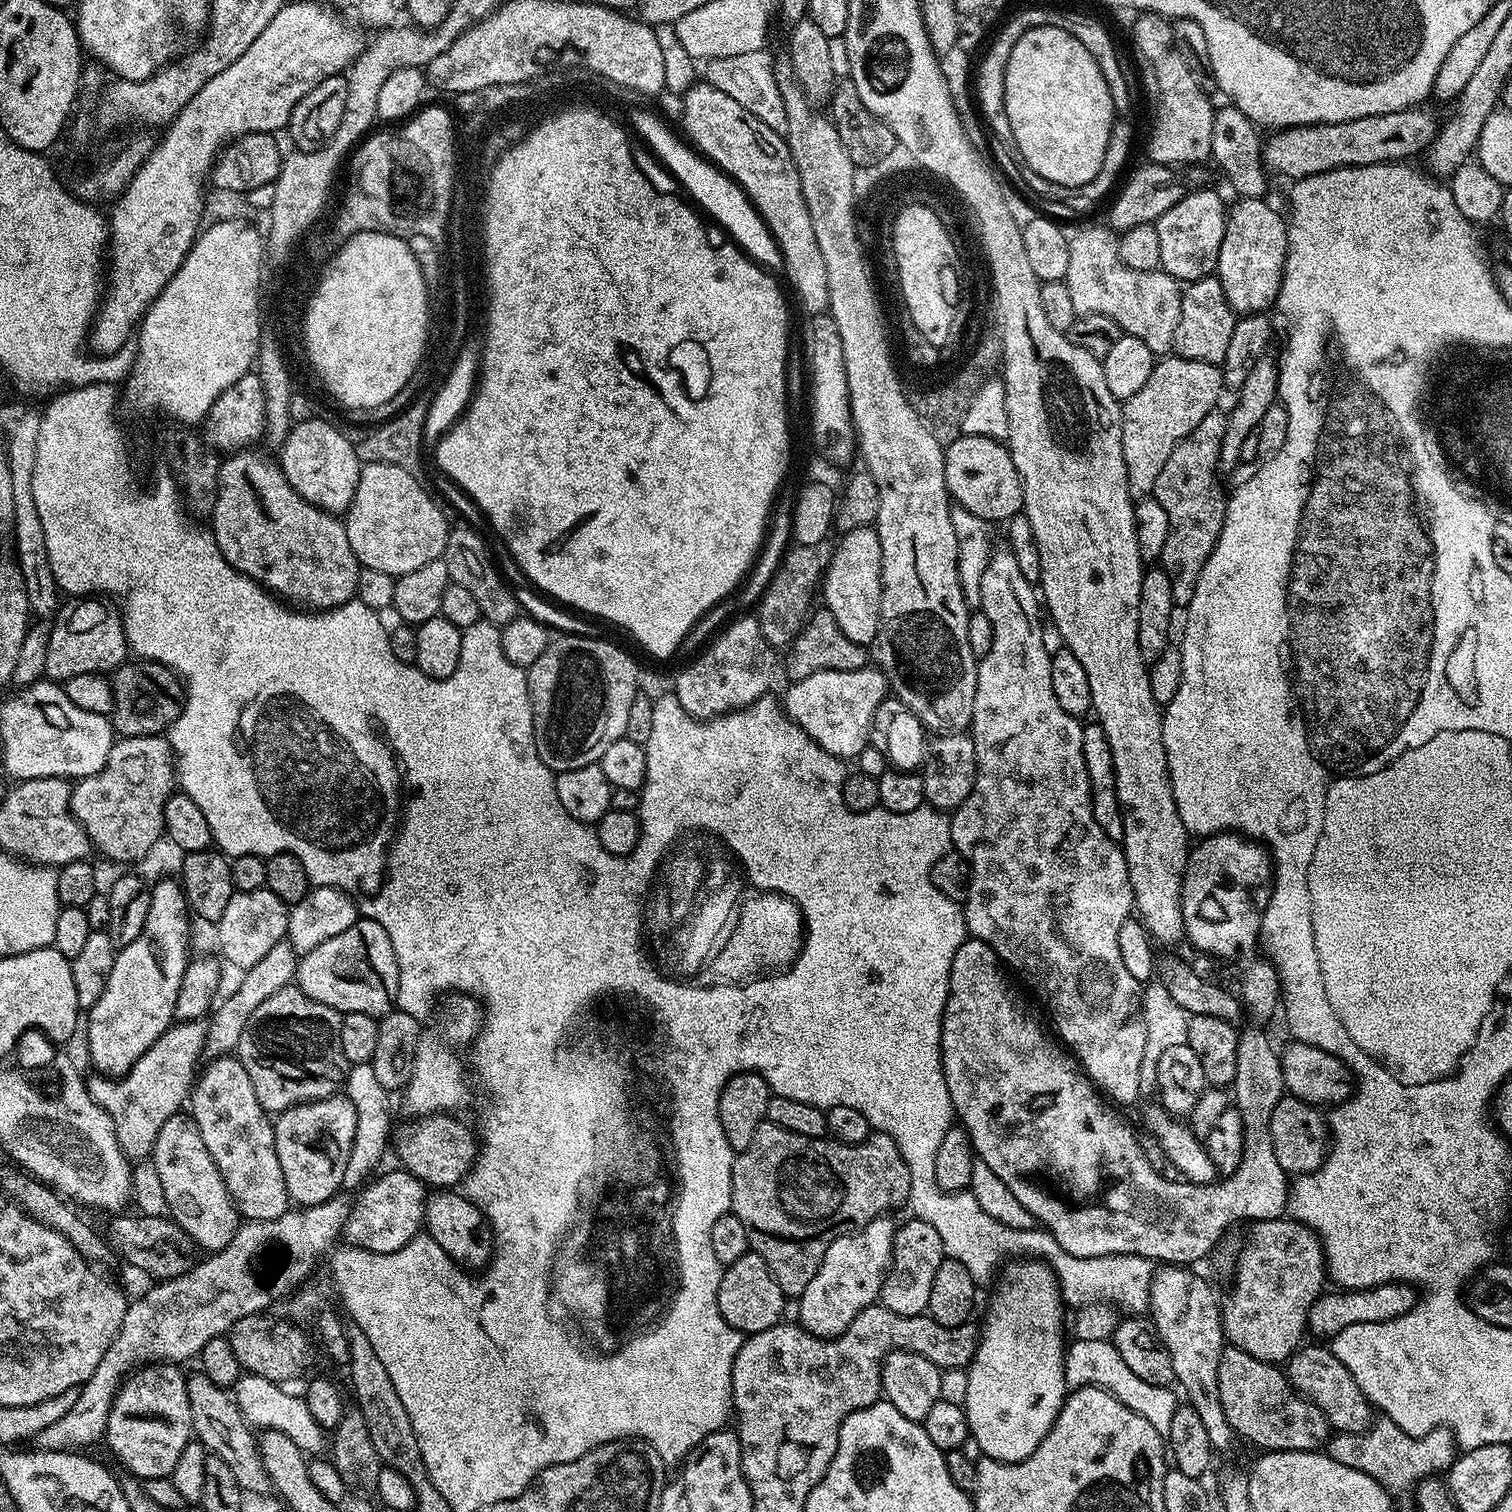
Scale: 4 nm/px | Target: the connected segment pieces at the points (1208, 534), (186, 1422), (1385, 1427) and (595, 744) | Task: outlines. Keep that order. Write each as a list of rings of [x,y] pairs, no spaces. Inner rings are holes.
[[[1213,410],[1210,414],[1206,414],[1206,418],[1202,418],[1202,422],[1198,422],[1198,426],[1194,426],[1194,430],[1190,430],[1190,434],[1186,438],[1182,438],[1182,442],[1178,442],[1178,446],[1174,446],[1174,454],[1170,454],[1170,458],[1166,458],[1166,466],[1162,466],[1162,474],[1158,474],[1158,482],[1154,482],[1154,486],[1152,487],[1151,495],[1158,502],[1158,506],[1162,506],[1162,510],[1166,510],[1166,518],[1170,518],[1170,534],[1166,534],[1166,546],[1162,546],[1162,554],[1160,555],[1158,564],[1170,578],[1172,602],[1173,605],[1176,606],[1186,606],[1194,598],[1194,586],[1198,586],[1198,578],[1202,574],[1202,566],[1206,566],[1206,558],[1210,558],[1210,554],[1214,550],[1214,546],[1222,534],[1226,496],[1225,493],[1220,493],[1220,484],[1216,481],[1216,476],[1218,477],[1218,469],[1220,466],[1222,434],[1226,434],[1227,425],[1228,417],[1225,413]]]
[[[148,1362],[137,1367],[121,1383],[110,1410],[106,1444],[141,1481],[171,1477],[182,1450],[193,1439],[188,1382],[175,1363]]]
[[[1387,1418],[1377,1419],[1364,1432],[1333,1435],[1326,1445],[1328,1455],[1342,1462],[1342,1466],[1350,1466],[1354,1470],[1362,1470],[1362,1474],[1370,1474],[1370,1478],[1389,1490],[1408,1490],[1419,1480],[1447,1473],[1454,1459],[1452,1448],[1454,1449],[1454,1441],[1448,1428],[1435,1428],[1425,1436],[1411,1436]]]
[[[557,635],[549,639],[542,658],[526,670],[538,758],[553,774],[600,761],[610,742],[623,737],[630,702],[638,695],[638,666],[631,654],[608,640],[596,639],[595,635]]]

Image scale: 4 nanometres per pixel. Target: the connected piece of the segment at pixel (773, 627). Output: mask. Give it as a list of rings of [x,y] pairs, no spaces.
[[[792,546],[787,549],[773,574],[772,581],[758,601],[758,619],[766,642],[773,646],[791,645],[796,635],[803,630],[813,611],[812,598],[817,597],[822,584],[822,556],[812,546]]]

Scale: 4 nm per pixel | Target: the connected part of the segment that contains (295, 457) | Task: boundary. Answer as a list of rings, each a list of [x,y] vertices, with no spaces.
[[[313,418],[293,423],[284,445],[278,449],[278,463],[286,474],[286,482],[314,506],[333,514],[348,511],[358,486],[362,462],[356,457],[356,445],[324,420]]]

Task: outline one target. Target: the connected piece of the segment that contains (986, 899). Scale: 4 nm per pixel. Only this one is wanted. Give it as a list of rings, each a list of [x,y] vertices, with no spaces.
[[[1000,546],[993,551],[990,562],[986,566],[986,571],[982,573],[982,594],[980,595],[979,611],[986,614],[986,618],[990,618],[990,626],[994,626],[994,642],[990,642],[990,650],[984,656],[979,657],[976,666],[976,697],[974,698],[974,714],[972,715],[972,722],[970,725],[970,735],[974,742],[974,754],[976,755],[976,781],[974,782],[974,790],[966,798],[966,802],[962,802],[962,806],[955,809],[951,813],[950,819],[952,822],[952,848],[955,851],[961,852],[968,860],[968,865],[972,871],[972,881],[970,882],[970,894],[967,900],[964,901],[962,907],[964,910],[964,921],[968,923],[969,937],[976,937],[982,942],[986,943],[995,950],[997,958],[1000,959],[1011,971],[1016,971],[1034,991],[1040,995],[1042,1003],[1048,1007],[1048,1012],[1052,1015],[1052,1020],[1056,1023],[1054,1032],[1057,1037],[1066,1045],[1069,1052],[1076,1057],[1079,1065],[1084,1070],[1085,1076],[1092,1081],[1093,1085],[1109,1101],[1120,1104],[1132,1104],[1135,1100],[1141,1099],[1140,1094],[1140,1067],[1142,1066],[1142,1054],[1146,1050],[1146,1030],[1144,1025],[1133,1019],[1134,1013],[1138,1008],[1138,1001],[1141,999],[1142,984],[1141,981],[1136,980],[1126,970],[1126,966],[1122,962],[1122,954],[1118,951],[1118,929],[1122,927],[1122,922],[1126,922],[1134,912],[1134,901],[1132,898],[1132,887],[1128,881],[1128,867],[1126,866],[1126,858],[1124,857],[1124,849],[1117,841],[1111,840],[1107,834],[1102,830],[1102,826],[1098,826],[1098,822],[1094,822],[1094,810],[1092,809],[1092,787],[1090,786],[1090,778],[1086,770],[1086,762],[1082,754],[1082,734],[1084,733],[1085,725],[1079,719],[1070,714],[1066,714],[1066,710],[1062,710],[1062,705],[1058,703],[1058,697],[1054,695],[1054,682],[1050,682],[1050,670],[1052,669],[1052,652],[1048,644],[1044,641],[1044,628],[1040,625],[1040,612],[1042,616],[1042,604],[1038,599],[1037,589],[1030,583],[1026,582],[1026,578],[1022,578],[1022,570],[1018,570],[1018,561],[1014,559],[1014,554],[1006,546]]]

